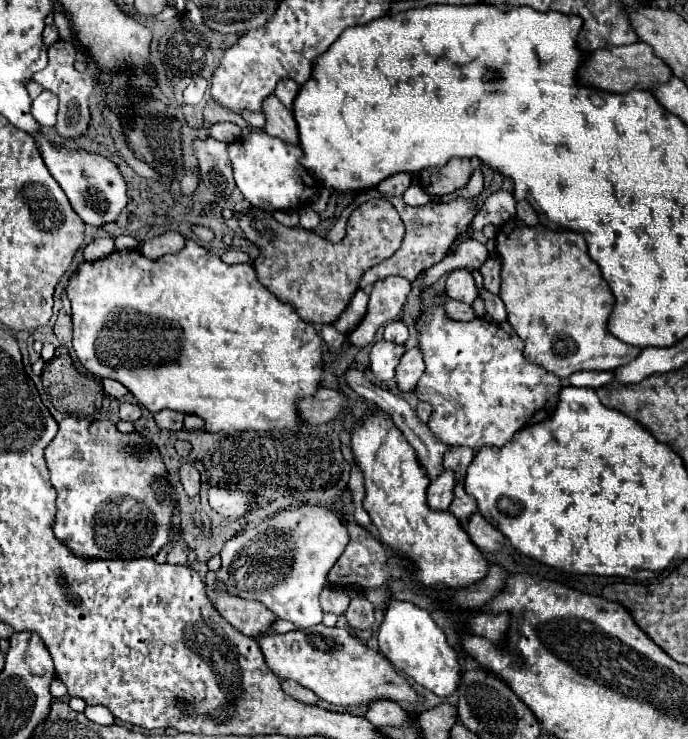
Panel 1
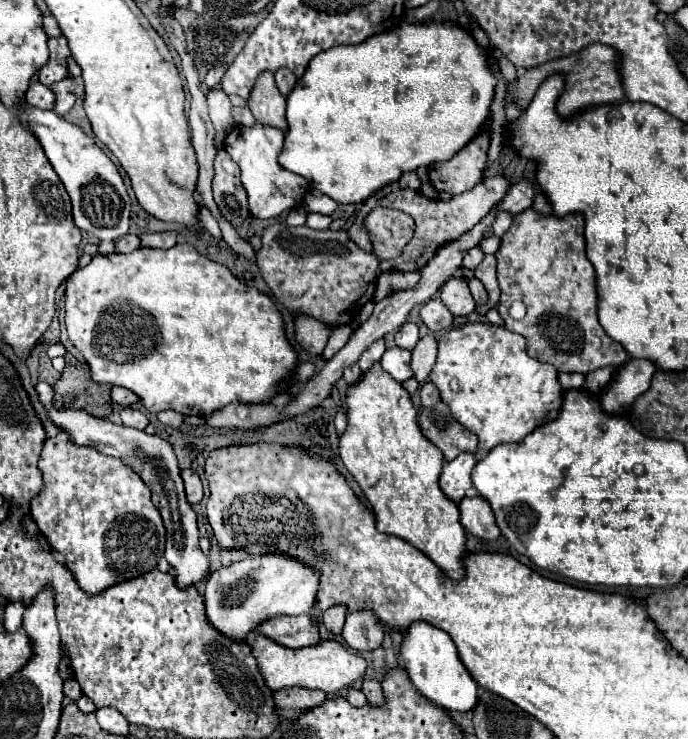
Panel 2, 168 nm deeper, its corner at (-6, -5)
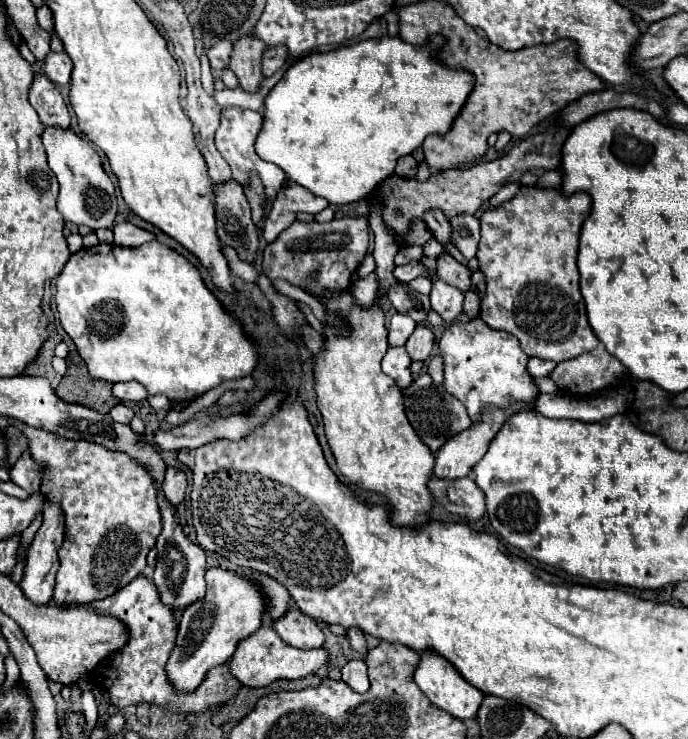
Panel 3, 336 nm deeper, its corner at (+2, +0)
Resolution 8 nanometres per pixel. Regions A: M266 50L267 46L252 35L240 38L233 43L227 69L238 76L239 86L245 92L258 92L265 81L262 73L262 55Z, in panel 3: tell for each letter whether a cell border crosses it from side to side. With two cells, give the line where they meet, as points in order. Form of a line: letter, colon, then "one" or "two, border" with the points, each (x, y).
A: one

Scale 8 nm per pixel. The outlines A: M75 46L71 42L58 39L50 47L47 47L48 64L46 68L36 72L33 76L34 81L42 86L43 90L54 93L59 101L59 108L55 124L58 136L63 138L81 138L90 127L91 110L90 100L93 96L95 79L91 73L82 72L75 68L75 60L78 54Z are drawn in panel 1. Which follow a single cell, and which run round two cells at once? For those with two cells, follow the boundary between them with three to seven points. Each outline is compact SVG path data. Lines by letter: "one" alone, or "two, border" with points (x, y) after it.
A: one

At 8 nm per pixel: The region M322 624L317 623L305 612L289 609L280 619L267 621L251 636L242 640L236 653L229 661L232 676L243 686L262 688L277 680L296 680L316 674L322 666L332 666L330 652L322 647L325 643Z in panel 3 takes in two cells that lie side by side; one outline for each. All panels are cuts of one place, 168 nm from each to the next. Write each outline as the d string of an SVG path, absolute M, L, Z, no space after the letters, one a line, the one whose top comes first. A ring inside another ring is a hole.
M298 607L289 609L280 619L270 621L270 626L285 644L294 648L320 648L325 643L322 624L305 615Z
M270 621L262 626L251 636L242 640L236 648L236 653L229 661L232 676L236 677L243 686L262 688L277 682L277 680L296 680L316 674L322 666L332 666L330 652L324 647L313 649L298 649L285 644L280 636L270 626Z

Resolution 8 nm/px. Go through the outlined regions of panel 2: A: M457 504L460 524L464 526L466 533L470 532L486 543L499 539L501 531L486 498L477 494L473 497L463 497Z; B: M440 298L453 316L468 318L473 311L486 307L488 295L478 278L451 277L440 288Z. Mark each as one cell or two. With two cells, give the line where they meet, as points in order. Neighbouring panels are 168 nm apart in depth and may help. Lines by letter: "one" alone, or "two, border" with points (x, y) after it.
A: one
B: two, border (465, 279), (473, 301), (478, 307)

